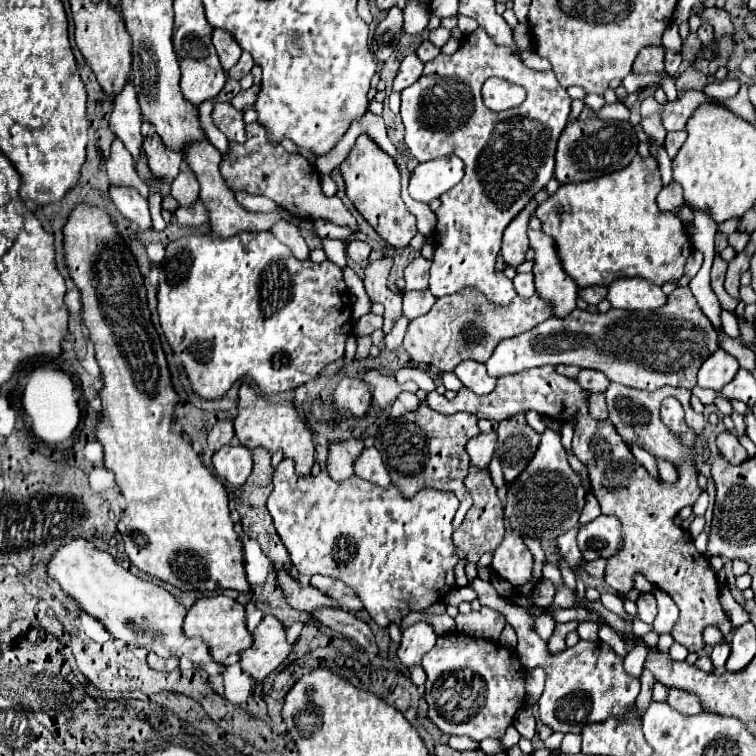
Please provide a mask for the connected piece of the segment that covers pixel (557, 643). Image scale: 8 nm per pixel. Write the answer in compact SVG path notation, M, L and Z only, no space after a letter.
M577 620L568 623L558 623L555 627L552 637L548 641L548 648L552 653L557 653L566 648L565 638L566 635L576 630L579 622Z

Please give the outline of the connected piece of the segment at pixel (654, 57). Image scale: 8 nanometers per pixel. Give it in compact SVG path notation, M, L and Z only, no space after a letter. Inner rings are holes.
M644 47L636 61L634 61L634 73L650 73L650 71L662 71L664 63L660 63L660 47Z

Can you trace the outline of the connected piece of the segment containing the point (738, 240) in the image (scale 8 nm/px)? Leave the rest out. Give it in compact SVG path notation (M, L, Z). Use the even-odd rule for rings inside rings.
M734 231L734 233L728 235L728 243L730 243L738 253L746 247L746 241L748 241L748 239L750 239L750 233L742 233L742 231L740 231L740 233Z

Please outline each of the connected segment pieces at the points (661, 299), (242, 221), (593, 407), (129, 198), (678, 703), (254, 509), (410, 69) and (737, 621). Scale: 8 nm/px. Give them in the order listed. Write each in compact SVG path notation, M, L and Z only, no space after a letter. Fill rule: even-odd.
M616 279L608 287L608 301L614 309L656 311L666 305L666 295L646 279Z
M196 143L192 147L188 147L186 155L184 155L184 163L196 173L196 179L200 183L200 201L204 203L206 211L208 211L208 219L210 219L210 227L212 233L216 233L220 239L232 237L240 231L270 231L270 225L274 225L276 221L282 219L280 211L272 211L272 213L250 213L246 209L242 209L236 199L234 193L226 187L220 171L218 171L218 163L220 163L220 151L210 145L210 143Z
M590 395L588 397L588 413L594 419L606 419L608 417L608 409L606 409L606 399L604 395Z
M112 187L110 197L118 211L132 223L138 225L138 229L148 231L152 229L152 219L148 211L148 201L140 197L136 189L122 189L122 187Z
M670 689L666 703L670 703L672 709L682 711L684 715L698 715L698 713L702 713L702 707L700 707L700 703L698 703L698 697L696 697L696 695L690 695L690 693L686 693L686 691Z
M252 451L254 455L254 469L252 469L252 475L250 479L240 487L240 489L234 489L234 503L236 503L236 511L240 513L240 523L242 523L242 531L248 539L256 541L264 555L272 561L272 563L284 563L284 565L292 565L290 563L290 555L284 547L284 543L278 539L278 533L272 525L272 519L270 519L270 513L266 509L266 499L268 495L272 493L272 465L270 465L270 453L268 451Z
M416 53L406 55L400 61L400 69L396 73L396 79L392 83L392 91L402 91L406 89L410 83L414 83L414 79L418 79L418 75L422 75L422 67L424 63L416 57Z
M726 585L720 589L720 605L722 605L724 613L728 615L732 627L740 627L742 623L748 621L748 613L734 601L734 597Z

